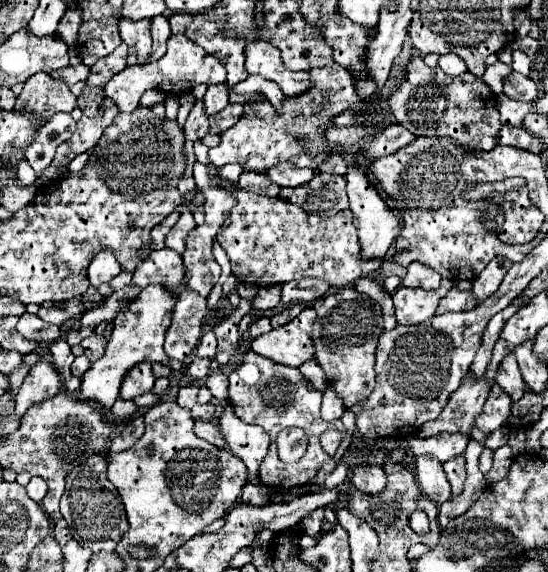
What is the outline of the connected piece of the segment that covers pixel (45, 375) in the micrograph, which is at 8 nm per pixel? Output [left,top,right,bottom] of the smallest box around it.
[16,361,62,419]

